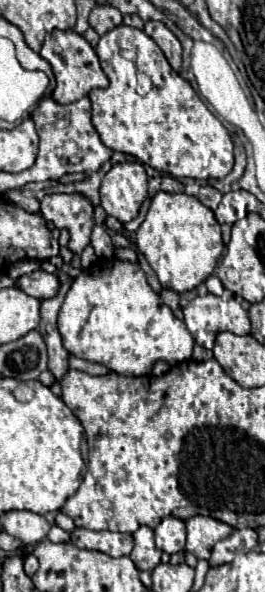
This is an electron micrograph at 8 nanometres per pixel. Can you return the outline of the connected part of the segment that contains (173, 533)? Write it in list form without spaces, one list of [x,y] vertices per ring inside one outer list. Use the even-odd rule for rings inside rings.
[[[164,517],[158,527],[154,529],[156,533],[156,547],[164,553],[178,553],[186,545],[186,527],[184,521],[178,517]]]

